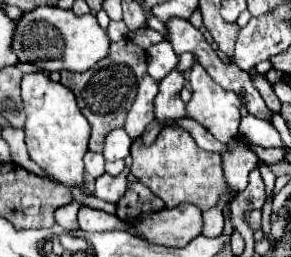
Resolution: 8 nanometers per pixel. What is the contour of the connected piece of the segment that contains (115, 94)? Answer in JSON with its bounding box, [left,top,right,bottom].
[62,40,146,152]

